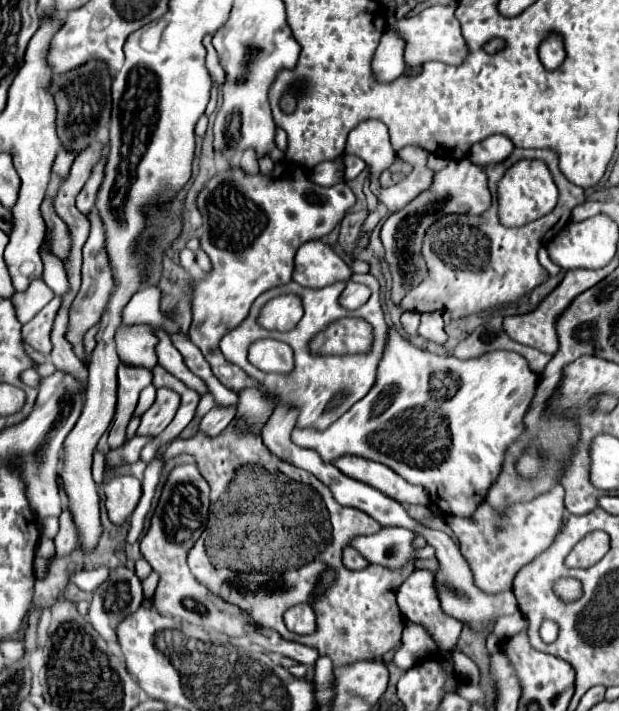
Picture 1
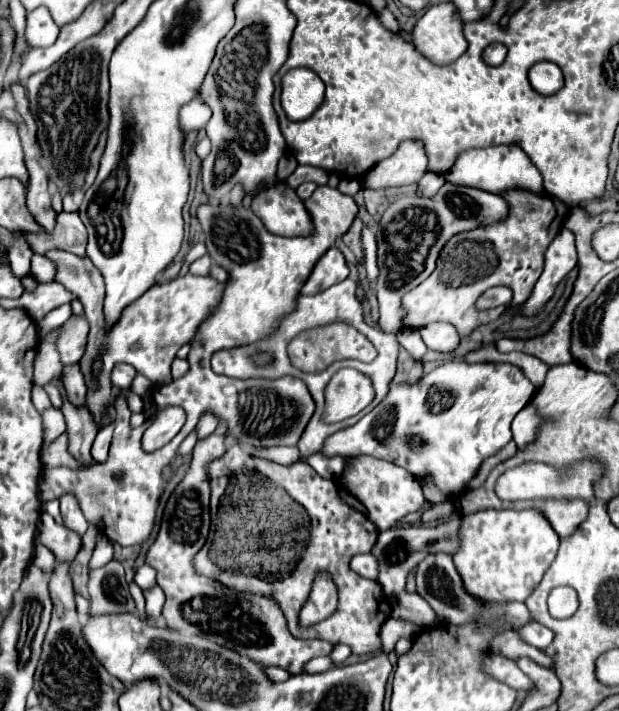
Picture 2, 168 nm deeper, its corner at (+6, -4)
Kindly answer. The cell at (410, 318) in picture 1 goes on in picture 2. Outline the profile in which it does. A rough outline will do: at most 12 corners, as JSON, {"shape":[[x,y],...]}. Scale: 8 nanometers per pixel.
{"shape":[[400,330],[396,338],[416,360],[428,348],[418,330]]}

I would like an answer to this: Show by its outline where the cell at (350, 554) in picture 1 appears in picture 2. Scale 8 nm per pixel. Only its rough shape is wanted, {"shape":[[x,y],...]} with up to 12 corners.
{"shape":[[358,554],[350,568],[360,576],[376,580],[376,560]]}

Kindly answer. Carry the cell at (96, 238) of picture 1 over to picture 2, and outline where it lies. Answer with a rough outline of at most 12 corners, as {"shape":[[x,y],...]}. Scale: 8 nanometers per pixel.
{"shape":[[80,362],[64,366],[64,386],[76,404],[86,402]]}

